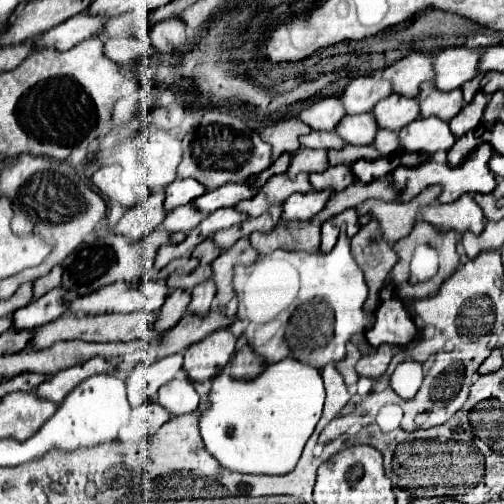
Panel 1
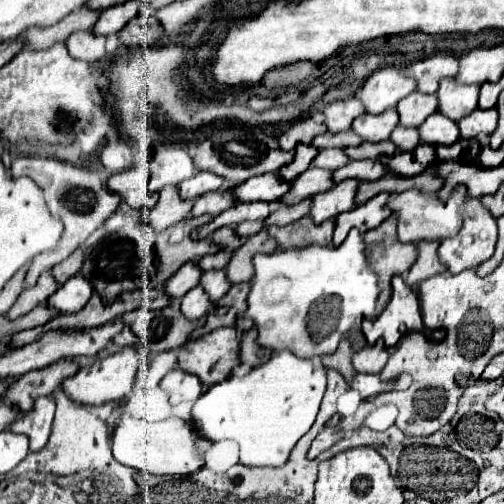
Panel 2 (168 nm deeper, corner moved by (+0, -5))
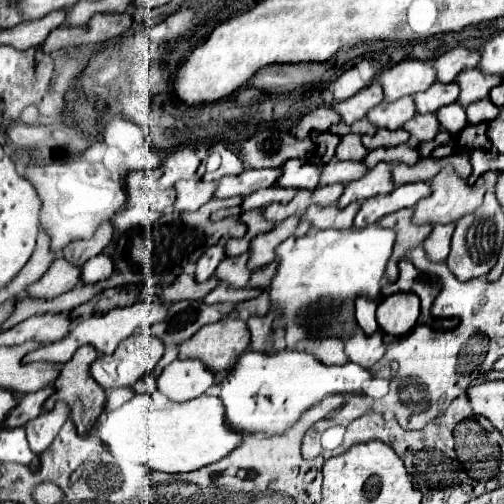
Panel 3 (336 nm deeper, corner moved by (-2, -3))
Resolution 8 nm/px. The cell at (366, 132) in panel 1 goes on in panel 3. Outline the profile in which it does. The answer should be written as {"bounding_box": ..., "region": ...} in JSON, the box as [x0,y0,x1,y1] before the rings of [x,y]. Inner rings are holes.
{"bounding_box":[367,96,417,130],"region":[[[407,96],[407,98],[395,100],[395,102],[385,102],[383,100],[375,108],[371,108],[367,118],[371,122],[375,122],[379,128],[397,130],[415,114],[417,114],[415,112],[415,100],[413,100],[413,96]]]}

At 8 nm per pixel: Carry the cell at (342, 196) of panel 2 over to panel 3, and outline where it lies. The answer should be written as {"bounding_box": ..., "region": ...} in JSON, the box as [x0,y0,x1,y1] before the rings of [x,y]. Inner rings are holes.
{"bounding_box":[339,162,395,208],"region":[[[379,162],[363,178],[349,182],[343,196],[339,198],[339,206],[345,208],[355,200],[367,200],[379,194],[393,192],[395,184],[391,184],[391,168],[393,168],[391,162]]]}

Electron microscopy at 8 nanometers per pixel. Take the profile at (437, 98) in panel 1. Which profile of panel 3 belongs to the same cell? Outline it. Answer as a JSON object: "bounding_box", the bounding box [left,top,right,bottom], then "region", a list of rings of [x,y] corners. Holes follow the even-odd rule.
{"bounding_box":[455,68,503,106],"region":[[[465,68],[457,76],[455,82],[461,88],[461,96],[459,96],[457,102],[461,106],[467,106],[475,100],[481,100],[481,98],[489,96],[491,88],[503,82],[503,76],[489,76],[489,74],[483,74],[479,68]]]}

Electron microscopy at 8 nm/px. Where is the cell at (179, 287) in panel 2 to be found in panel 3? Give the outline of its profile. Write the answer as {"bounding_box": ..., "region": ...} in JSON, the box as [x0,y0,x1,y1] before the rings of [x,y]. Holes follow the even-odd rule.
{"bounding_box":[195,240,225,282],"region":[[[223,240],[223,242],[219,242],[217,246],[209,248],[209,250],[199,258],[195,278],[197,278],[199,282],[209,280],[209,278],[213,276],[213,272],[217,270],[217,266],[219,266],[219,262],[221,262],[223,258],[225,258],[225,240]]]}

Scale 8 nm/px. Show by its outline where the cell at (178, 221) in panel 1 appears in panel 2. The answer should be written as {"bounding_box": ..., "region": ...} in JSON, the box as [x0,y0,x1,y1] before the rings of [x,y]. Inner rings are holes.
{"bounding_box":[189,190,235,218],"region":[[[221,190],[221,192],[209,192],[209,194],[205,194],[205,196],[201,196],[201,198],[197,198],[197,200],[193,202],[193,208],[191,208],[189,216],[191,216],[191,218],[203,216],[203,214],[217,216],[217,214],[221,214],[223,210],[231,208],[233,204],[235,204],[233,198],[231,198],[229,194],[225,194],[225,190]]]}

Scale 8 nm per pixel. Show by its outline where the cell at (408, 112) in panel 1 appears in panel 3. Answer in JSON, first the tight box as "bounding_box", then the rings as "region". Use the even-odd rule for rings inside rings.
{"bounding_box":[415,82,459,114],"region":[[[435,82],[425,92],[415,94],[415,104],[417,112],[425,114],[425,112],[437,112],[441,106],[457,102],[457,98],[459,98],[459,84]]]}

